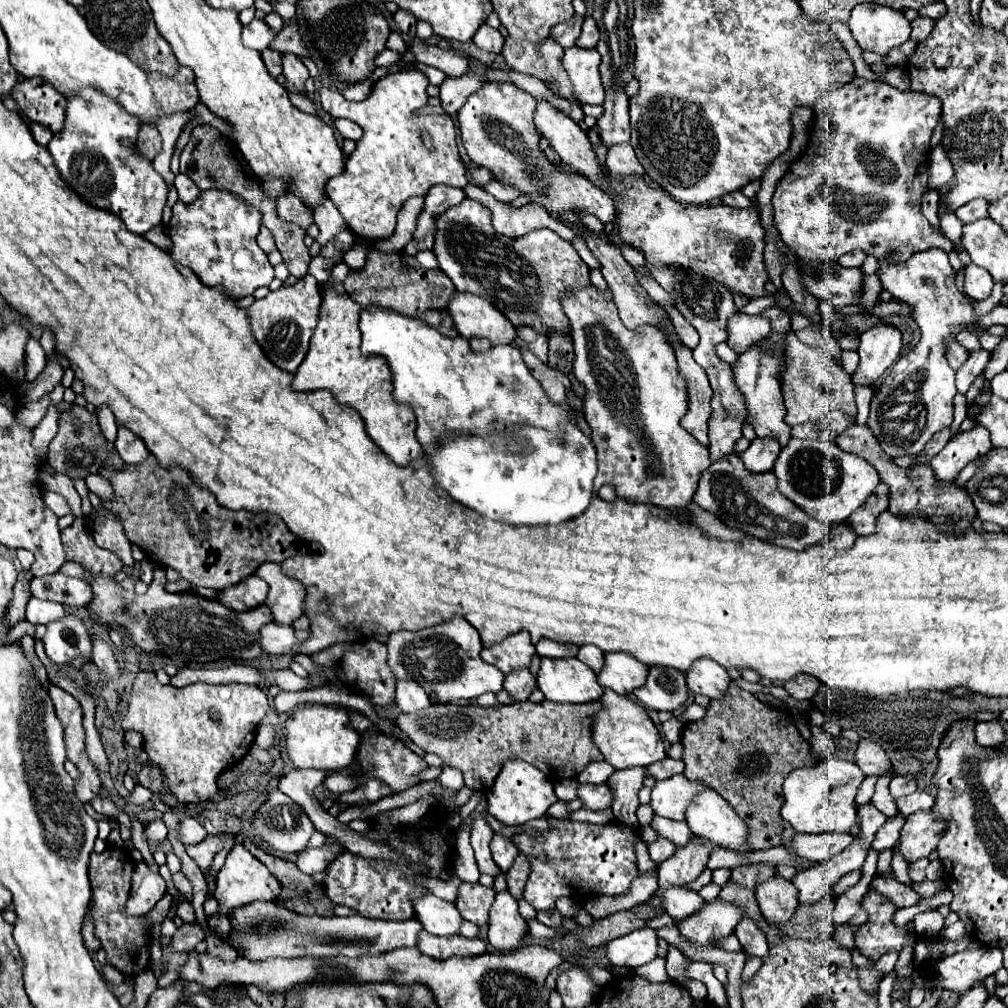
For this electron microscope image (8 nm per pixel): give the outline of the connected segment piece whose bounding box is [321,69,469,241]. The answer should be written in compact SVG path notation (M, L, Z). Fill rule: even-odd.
M419 69L397 71L381 77L367 99L361 103L347 101L339 91L323 87L321 105L337 117L347 117L361 125L363 137L355 151L347 157L345 173L327 181L327 197L343 215L347 227L363 239L389 239L395 233L397 215L403 203L413 195L425 195L429 187L443 183L465 187L467 173L457 153L457 135L449 115L417 113L427 105L429 79ZM423 133L433 141L433 147L423 145Z

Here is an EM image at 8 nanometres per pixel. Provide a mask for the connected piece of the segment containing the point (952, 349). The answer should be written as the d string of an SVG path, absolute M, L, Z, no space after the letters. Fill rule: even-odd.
M953 341L953 345L949 345L947 359L949 359L949 365L951 365L955 371L965 363L967 357L969 357L969 351L967 351L963 345L959 345L957 341Z

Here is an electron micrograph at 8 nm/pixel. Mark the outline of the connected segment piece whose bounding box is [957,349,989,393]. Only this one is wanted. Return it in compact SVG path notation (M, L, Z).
M981 349L981 351L973 351L969 361L957 371L957 391L959 393L967 393L969 385L973 383L973 379L985 369L989 361L989 351Z

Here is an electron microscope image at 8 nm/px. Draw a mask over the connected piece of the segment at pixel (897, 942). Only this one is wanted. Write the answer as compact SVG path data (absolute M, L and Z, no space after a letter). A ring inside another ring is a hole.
M871 891L863 897L863 909L869 911L869 919L855 933L857 949L873 961L877 961L883 953L891 949L901 951L905 945L905 931L913 931L913 925L893 925L893 913L897 911L897 907L877 891Z

